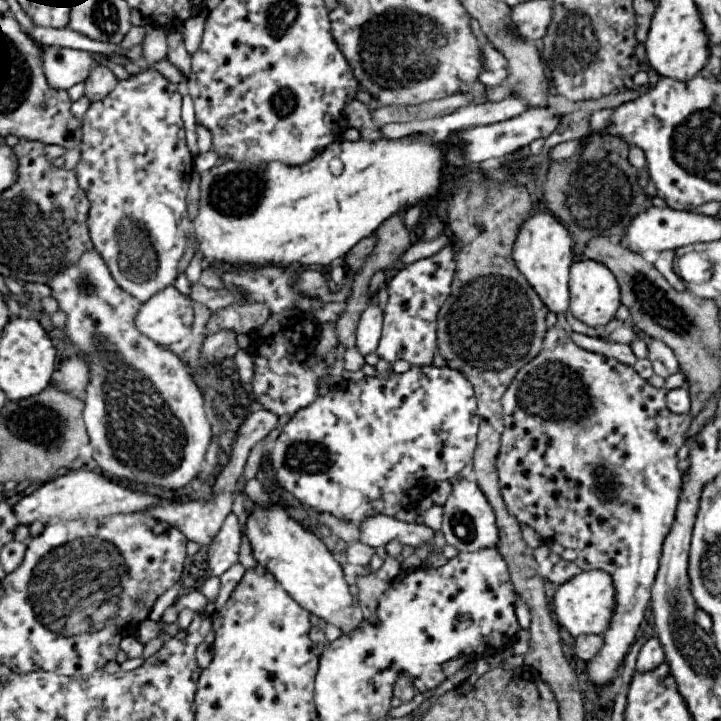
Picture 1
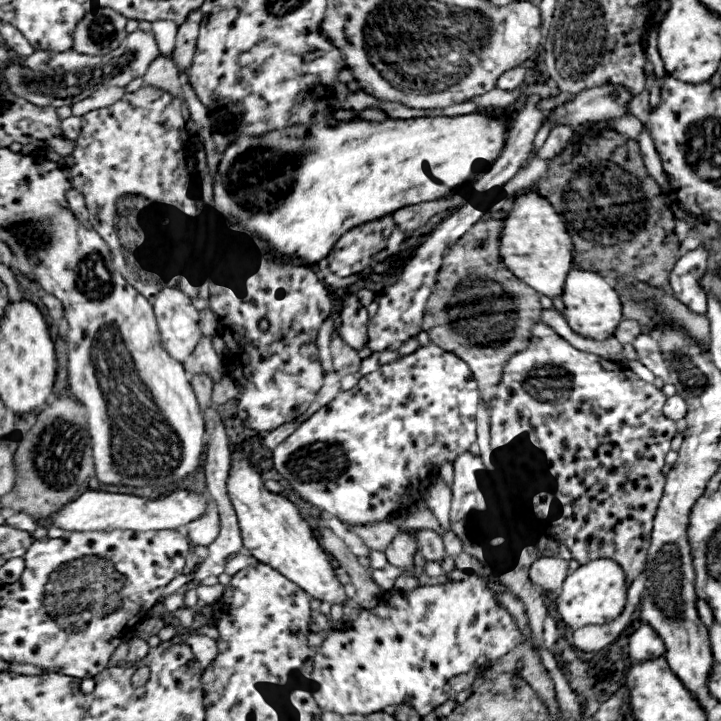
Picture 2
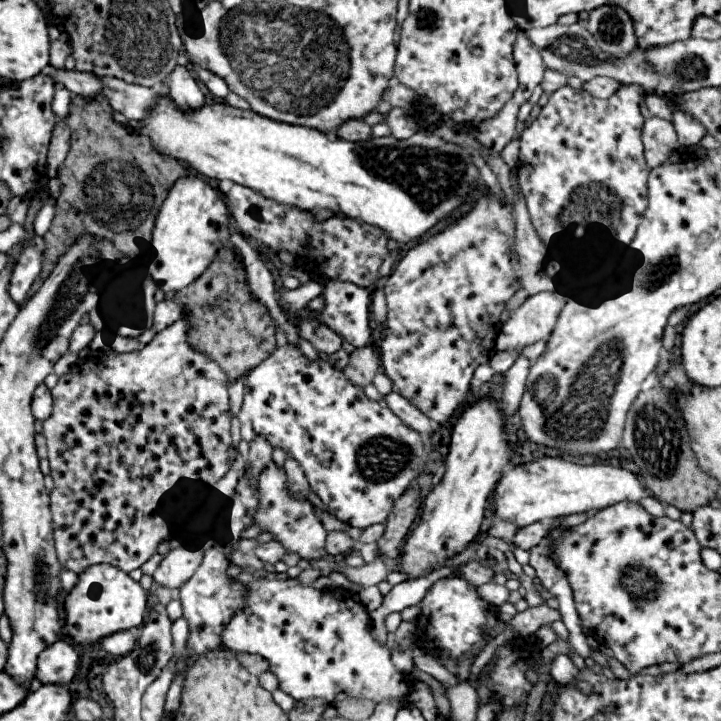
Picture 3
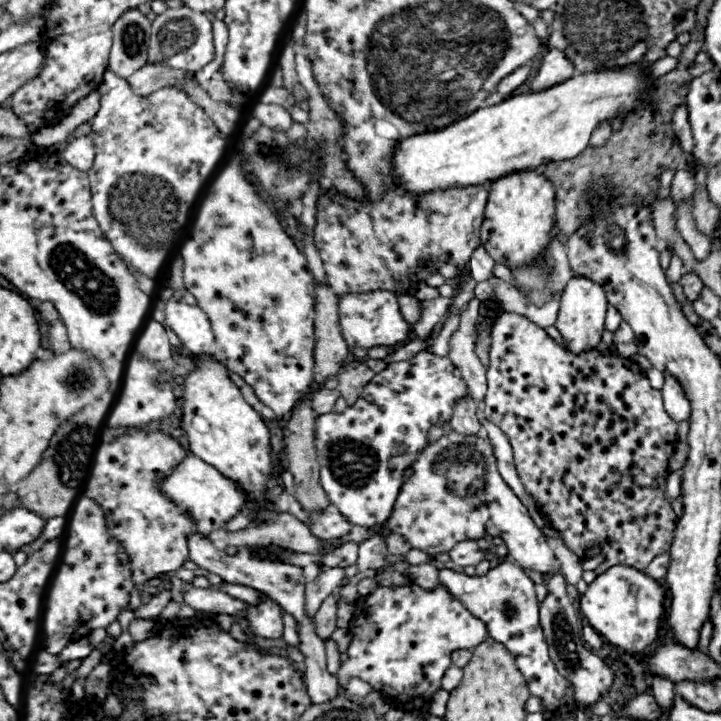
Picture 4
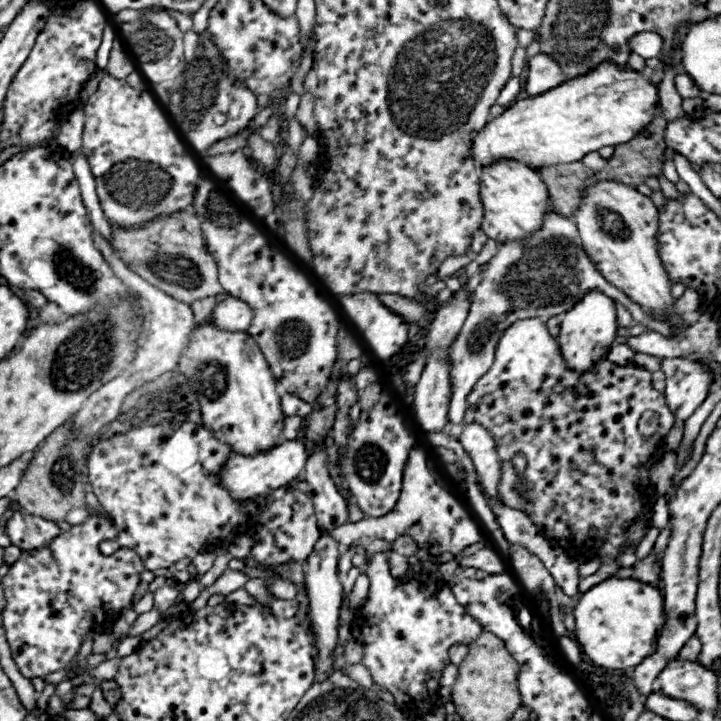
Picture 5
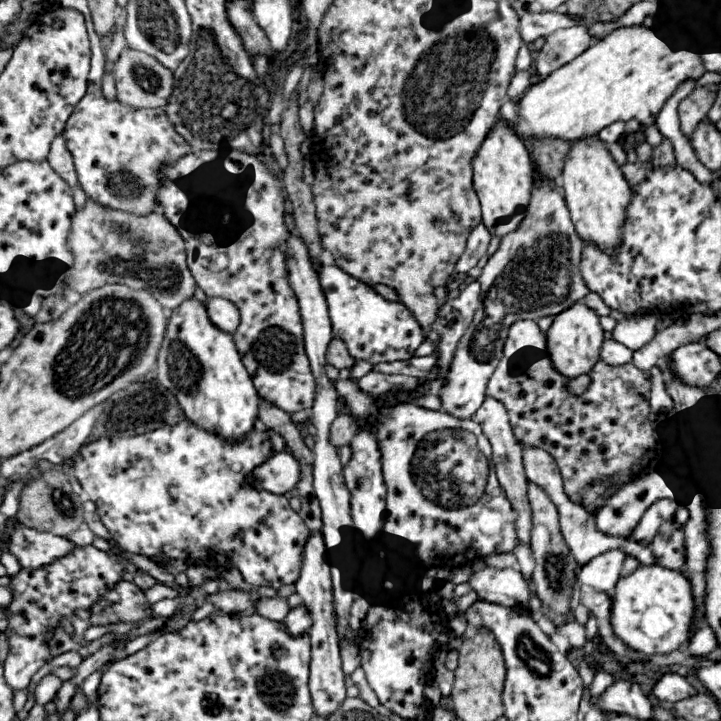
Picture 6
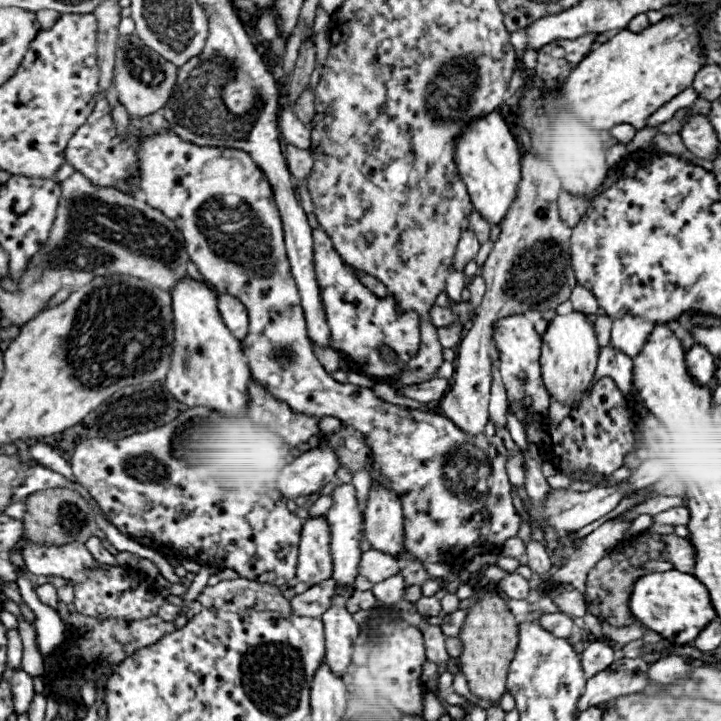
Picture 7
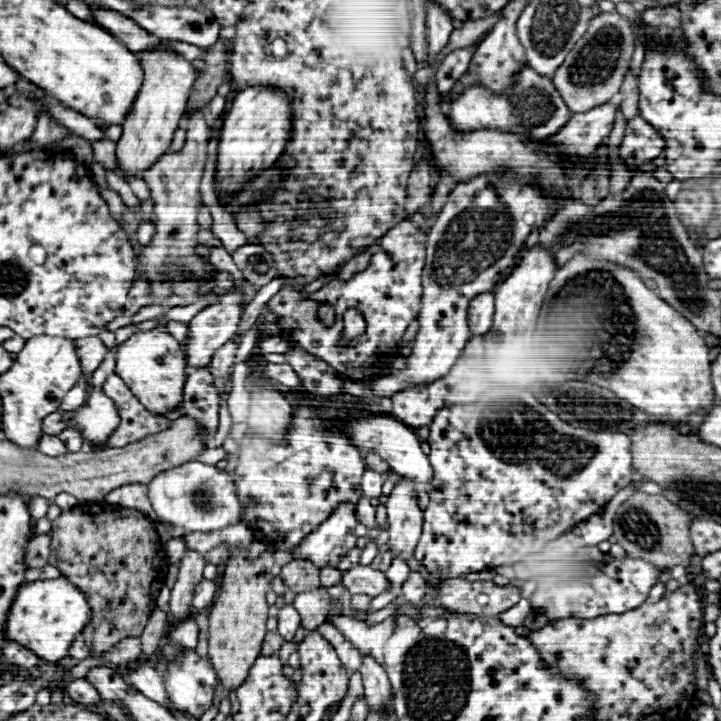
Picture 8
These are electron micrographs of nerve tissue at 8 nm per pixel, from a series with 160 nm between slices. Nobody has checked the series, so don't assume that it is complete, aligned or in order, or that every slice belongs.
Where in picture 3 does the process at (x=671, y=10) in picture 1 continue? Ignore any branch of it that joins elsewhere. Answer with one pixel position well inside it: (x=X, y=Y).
(x=8, y=36)

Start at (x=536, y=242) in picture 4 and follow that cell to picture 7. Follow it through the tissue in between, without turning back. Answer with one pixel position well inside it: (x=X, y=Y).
(x=486, y=156)

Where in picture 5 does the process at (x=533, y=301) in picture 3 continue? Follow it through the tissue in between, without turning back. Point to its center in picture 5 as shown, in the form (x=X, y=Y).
(x=232, y=316)

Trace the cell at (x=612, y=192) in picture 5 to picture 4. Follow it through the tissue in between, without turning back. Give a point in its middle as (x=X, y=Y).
(x=617, y=249)

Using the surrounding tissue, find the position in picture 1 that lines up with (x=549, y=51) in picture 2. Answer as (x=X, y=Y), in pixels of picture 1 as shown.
(x=544, y=51)

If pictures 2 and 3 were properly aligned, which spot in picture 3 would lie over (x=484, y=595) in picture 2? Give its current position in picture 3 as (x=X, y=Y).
(x=234, y=586)

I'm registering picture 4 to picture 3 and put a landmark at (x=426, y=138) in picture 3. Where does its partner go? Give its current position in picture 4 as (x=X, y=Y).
(x=273, y=120)

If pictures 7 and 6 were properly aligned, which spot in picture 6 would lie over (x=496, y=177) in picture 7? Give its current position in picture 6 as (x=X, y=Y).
(x=499, y=174)

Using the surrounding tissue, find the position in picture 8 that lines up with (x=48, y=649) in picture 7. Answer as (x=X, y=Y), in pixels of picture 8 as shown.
(x=679, y=656)

